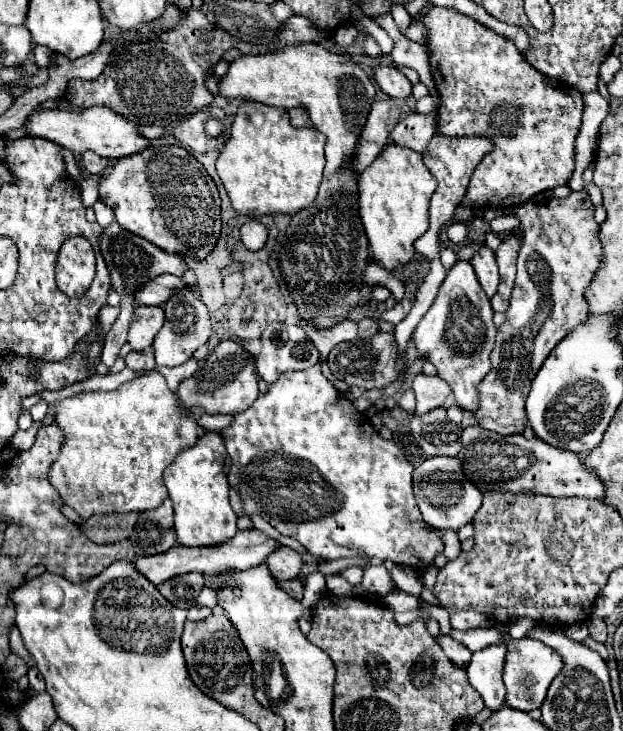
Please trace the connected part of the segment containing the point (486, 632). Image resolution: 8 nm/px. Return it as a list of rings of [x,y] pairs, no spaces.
[[[473,628],[467,632],[452,629],[450,636],[463,646],[467,646],[471,652],[477,652],[493,642],[499,642],[499,632],[495,628]]]

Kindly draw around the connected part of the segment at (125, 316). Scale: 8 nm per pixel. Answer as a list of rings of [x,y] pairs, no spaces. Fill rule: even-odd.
[[[113,222],[109,228],[103,230],[101,252],[103,252],[103,258],[105,258],[107,268],[111,272],[113,290],[121,296],[121,306],[119,306],[121,314],[115,320],[115,324],[111,326],[109,334],[105,336],[105,344],[103,344],[103,352],[101,352],[101,362],[111,368],[113,362],[115,362],[115,358],[117,358],[117,354],[119,354],[119,348],[127,342],[127,332],[129,332],[133,310],[135,310],[135,288],[139,288],[145,280],[151,280],[151,278],[155,278],[159,274],[183,276],[183,272],[187,270],[187,264],[183,262],[181,256],[169,254],[169,252],[157,248],[155,244],[147,242],[145,238],[139,238],[139,236],[123,230],[117,222]]]

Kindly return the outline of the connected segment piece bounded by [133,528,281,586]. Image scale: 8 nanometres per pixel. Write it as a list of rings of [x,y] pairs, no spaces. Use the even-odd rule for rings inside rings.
[[[251,528],[251,530],[243,530],[237,532],[235,538],[231,538],[227,544],[221,546],[213,546],[213,548],[187,548],[187,546],[173,546],[169,552],[163,552],[159,556],[141,556],[133,562],[135,570],[139,574],[143,574],[153,586],[163,584],[165,580],[179,576],[179,574],[187,574],[187,572],[201,572],[205,576],[217,576],[221,572],[229,572],[229,570],[247,570],[251,566],[259,566],[265,562],[265,558],[275,552],[281,544],[273,538],[269,538],[267,534]]]

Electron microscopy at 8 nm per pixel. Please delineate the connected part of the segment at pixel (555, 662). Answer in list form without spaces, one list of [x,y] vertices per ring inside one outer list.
[[[521,638],[521,640],[509,640],[507,644],[507,660],[503,668],[503,682],[507,688],[507,706],[531,712],[535,708],[541,708],[547,688],[553,682],[553,678],[563,670],[563,658],[559,652],[549,648],[547,644],[531,638]]]

